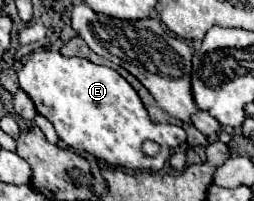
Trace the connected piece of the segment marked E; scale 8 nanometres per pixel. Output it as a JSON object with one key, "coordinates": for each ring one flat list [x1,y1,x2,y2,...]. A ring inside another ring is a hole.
{"coordinates":[[45,49,35,51,19,71,19,85,33,99,37,113,45,115,53,123,61,141,65,141,75,151,87,151,113,165,123,165,129,169,143,169,143,171,159,171,169,159,171,149,181,145,187,137,183,127,151,121,137,91,115,69,105,65,95,65,83,57,65,57,59,51,45,51],[145,141,159,143,161,151,155,157,147,157,141,149]]}

